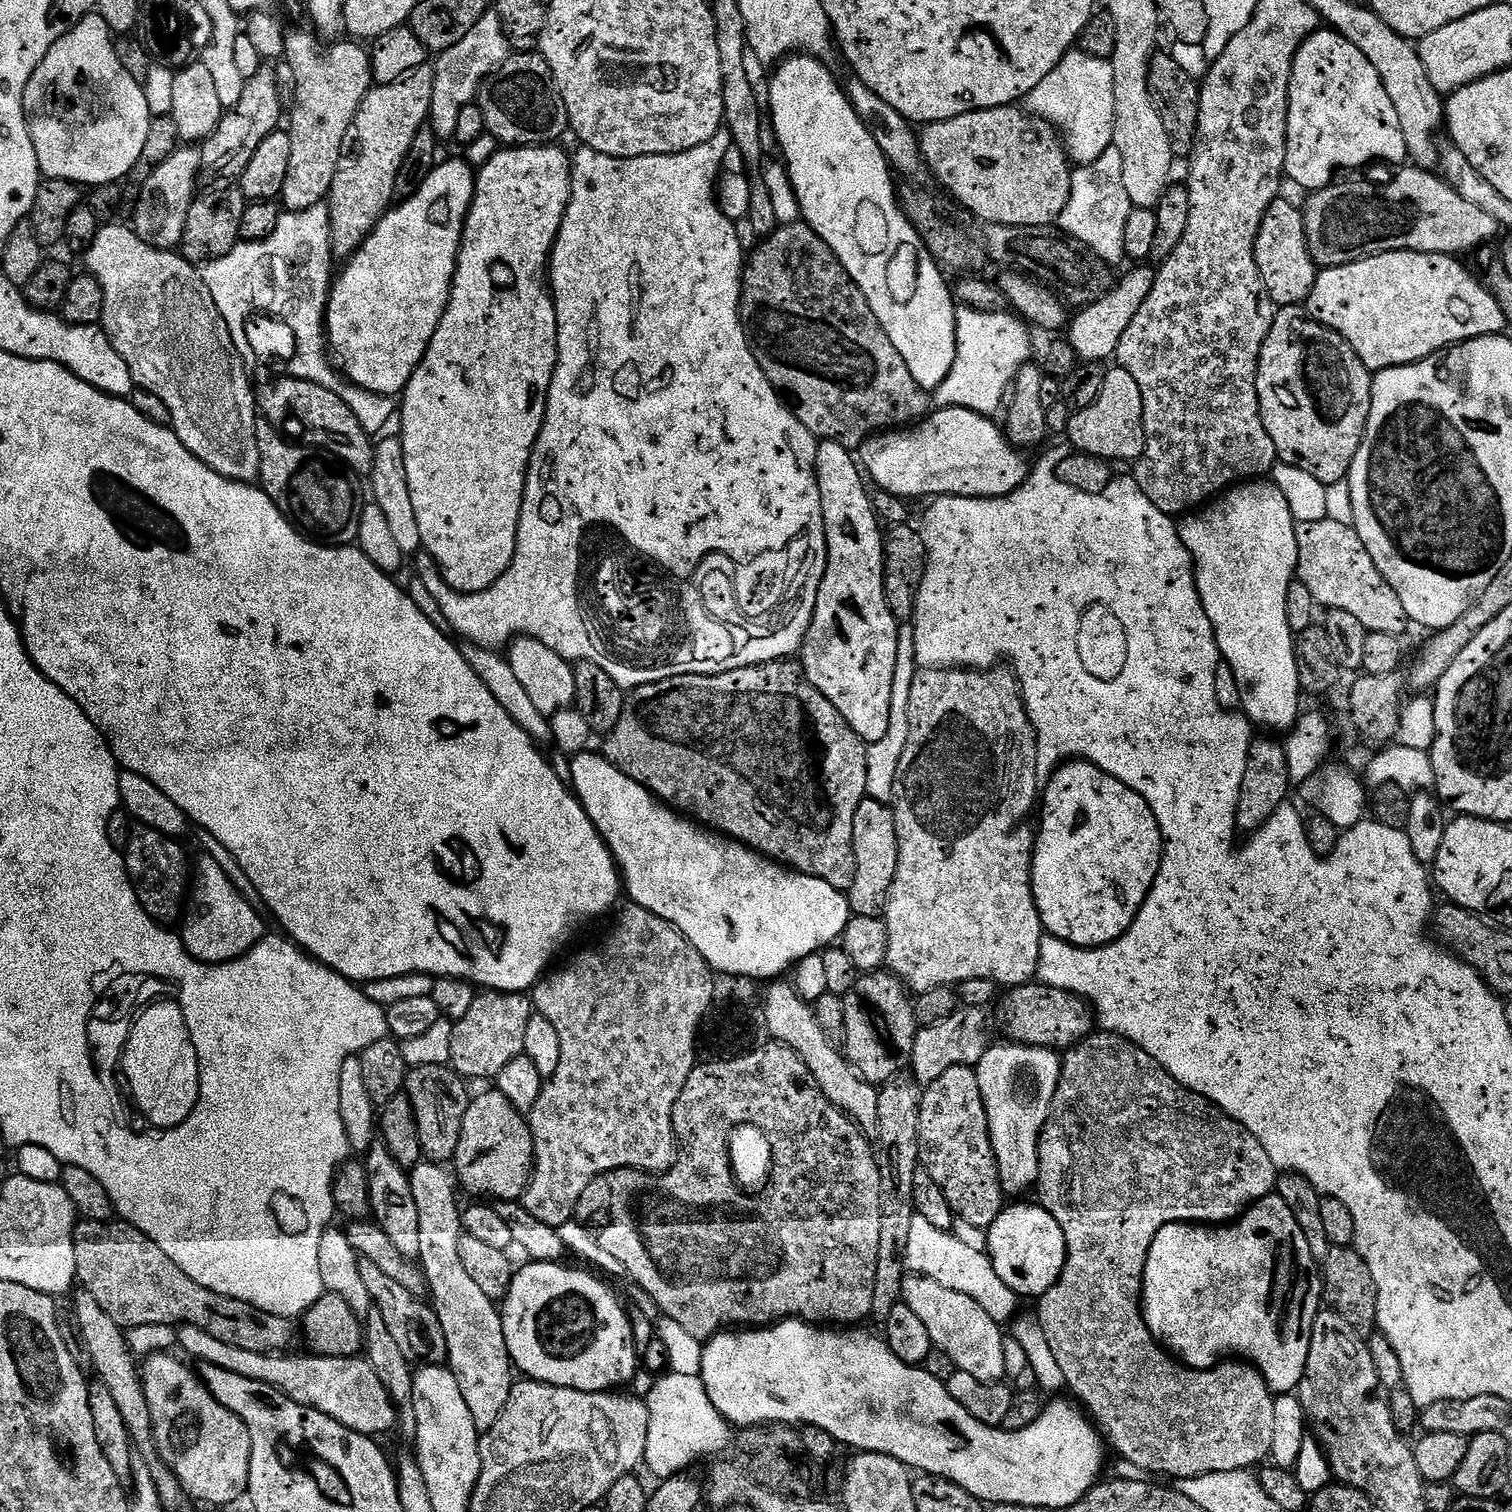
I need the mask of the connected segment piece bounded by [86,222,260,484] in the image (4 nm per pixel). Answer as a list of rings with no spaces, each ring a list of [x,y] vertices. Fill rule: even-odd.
[[[105,223],[96,233],[94,242],[88,245],[86,249],[86,257],[88,256],[87,271],[95,276],[104,291],[104,319],[102,321],[104,333],[110,338],[114,350],[118,354],[122,354],[122,362],[126,362],[126,366],[130,366],[133,385],[136,388],[150,390],[150,394],[158,394],[158,398],[162,398],[162,402],[166,402],[166,410],[170,410],[172,415],[170,427],[182,442],[182,446],[186,446],[186,450],[190,450],[190,454],[194,454],[194,458],[206,462],[206,466],[210,466],[210,470],[214,470],[231,480],[240,480],[244,484],[259,481],[260,459],[258,458],[258,438],[256,437],[258,396],[254,388],[252,392],[251,386],[248,385],[248,376],[244,373],[246,371],[244,359],[236,352],[230,330],[206,286],[201,269],[185,260],[179,251],[150,246],[146,242],[142,242],[142,238],[138,238],[138,234],[127,223],[124,223],[125,225],[116,223]]]

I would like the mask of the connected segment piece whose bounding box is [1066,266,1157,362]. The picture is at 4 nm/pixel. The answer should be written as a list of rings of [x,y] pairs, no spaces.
[[[1148,266],[1133,267],[1136,269],[1126,273],[1121,280],[1119,277],[1101,300],[1084,305],[1071,317],[1066,339],[1072,344],[1081,361],[1108,362],[1115,357],[1118,342],[1122,342],[1122,334],[1126,334],[1126,326],[1130,326],[1130,322],[1134,322],[1134,314],[1138,314],[1138,310],[1142,310],[1142,302],[1146,302],[1156,281],[1157,269],[1144,267]]]

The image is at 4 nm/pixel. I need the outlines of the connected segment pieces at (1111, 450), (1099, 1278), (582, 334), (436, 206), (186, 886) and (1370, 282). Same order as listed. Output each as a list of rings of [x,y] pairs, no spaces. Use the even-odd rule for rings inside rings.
[[[1112,366],[1105,371],[1102,394],[1090,406],[1077,408],[1069,415],[1066,439],[1075,451],[1097,456],[1099,460],[1135,462],[1140,459],[1144,453],[1142,390],[1138,390],[1138,382],[1134,382],[1125,368]]]
[[[1096,1030],[1091,1036],[1078,1042],[1076,1047],[1063,1053],[1058,1090],[1052,1099],[1052,1112],[1040,1135],[1038,1203],[1056,1219],[1058,1226],[1062,1226],[1068,1257],[1054,1286],[1050,1286],[1050,1290],[1046,1290],[1046,1294],[1039,1297],[1038,1317],[1054,1352],[1055,1361],[1065,1374],[1067,1391],[1072,1391],[1071,1395],[1086,1409],[1087,1415],[1100,1429],[1111,1451],[1113,1448],[1122,1459],[1129,1460],[1140,1470],[1172,1476],[1171,1479],[1174,1480],[1190,1479],[1208,1473],[1245,1471],[1263,1465],[1271,1457],[1275,1402],[1274,1394],[1268,1389],[1264,1375],[1247,1362],[1221,1362],[1207,1370],[1190,1368],[1177,1362],[1150,1334],[1144,1321],[1142,1297],[1146,1258],[1150,1254],[1150,1246],[1158,1230],[1162,1230],[1164,1224],[1199,1222],[1209,1226],[1220,1226],[1225,1222],[1235,1221],[1242,1210],[1247,1210],[1262,1198],[1273,1195],[1277,1179],[1278,1170],[1274,1162],[1270,1162],[1270,1154],[1262,1150],[1262,1142],[1258,1142],[1258,1138],[1254,1138],[1250,1130],[1243,1128],[1238,1121],[1231,1120],[1223,1110],[1214,1107],[1206,1098],[1194,1094],[1189,1088],[1183,1088],[1161,1064],[1154,1062],[1154,1058],[1146,1054],[1146,1050],[1134,1046],[1134,1042],[1113,1032]]]
[[[721,130],[714,134],[714,138],[710,138],[710,142],[694,146],[694,150],[669,156],[614,158],[610,154],[580,146],[577,147],[576,156],[574,152],[571,157],[572,197],[550,257],[550,291],[558,318],[556,369],[548,391],[544,424],[528,463],[516,553],[506,574],[502,574],[502,578],[498,578],[494,586],[481,592],[453,592],[430,553],[421,550],[414,556],[415,579],[421,580],[426,590],[430,590],[430,595],[438,601],[438,606],[442,606],[444,624],[457,637],[464,636],[460,638],[467,643],[500,650],[518,636],[529,636],[542,642],[542,646],[550,646],[550,650],[554,650],[554,654],[558,654],[563,660],[594,662],[594,666],[606,670],[606,674],[614,678],[619,688],[631,690],[650,682],[662,682],[668,680],[668,670],[640,672],[633,667],[620,667],[607,652],[598,647],[591,632],[582,630],[582,592],[576,589],[578,554],[574,550],[574,542],[582,538],[580,528],[583,524],[588,524],[589,518],[611,518],[612,524],[620,524],[620,528],[630,537],[632,544],[636,544],[636,548],[644,548],[644,553],[649,554],[650,558],[663,561],[667,568],[675,569],[676,572],[692,572],[692,564],[700,561],[704,552],[712,552],[712,548],[720,548],[720,552],[728,552],[731,556],[740,552],[740,556],[748,560],[748,556],[756,556],[756,552],[764,552],[764,548],[780,548],[780,544],[788,544],[788,540],[796,540],[796,536],[804,536],[804,540],[825,540],[822,498],[816,481],[818,441],[810,434],[810,430],[806,430],[806,426],[802,426],[802,422],[798,422],[780,393],[774,390],[774,386],[770,386],[766,374],[762,374],[762,366],[758,366],[750,350],[748,336],[740,320],[740,278],[744,274],[746,252],[738,242],[735,223],[728,220],[720,208],[718,191],[716,192],[716,175],[728,156],[728,148],[730,152],[732,147],[732,135],[727,130]]]
[[[467,159],[448,160],[437,163],[432,173],[422,182],[422,186],[408,199],[401,199],[399,203],[388,209],[384,216],[376,224],[376,229],[360,243],[360,248],[348,257],[344,268],[339,269],[335,277],[332,291],[328,293],[328,311],[326,313],[326,344],[331,355],[338,361],[339,371],[352,384],[357,384],[362,390],[373,392],[375,396],[395,396],[399,397],[403,393],[404,387],[410,382],[414,370],[422,362],[426,350],[432,341],[434,330],[438,330],[438,322],[442,322],[442,314],[448,305],[448,295],[452,292],[452,279],[456,273],[456,259],[460,253],[460,239],[464,233],[464,223],[468,217],[468,211],[474,198],[476,189],[476,172],[473,165]]]
[[[140,826],[137,829],[137,832],[135,829],[129,835],[128,847],[122,852],[128,877],[136,887],[146,914],[165,926],[175,925],[183,917],[186,897],[190,891],[190,860],[188,864],[188,856],[179,839],[153,828]]]
[[[1379,252],[1377,256],[1366,256],[1362,260],[1355,260],[1342,266],[1322,268],[1316,273],[1316,281],[1306,301],[1306,311],[1312,319],[1317,320],[1322,326],[1337,332],[1356,351],[1360,361],[1373,374],[1387,368],[1416,364],[1419,360],[1425,360],[1436,352],[1442,352],[1444,349],[1452,347],[1453,344],[1461,344],[1463,340],[1477,340],[1480,336],[1501,335],[1505,331],[1504,327],[1506,327],[1502,306],[1498,306],[1498,302],[1494,302],[1494,294],[1490,294],[1490,290],[1485,288],[1477,277],[1475,280],[1458,261],[1456,256],[1443,256],[1433,252]]]

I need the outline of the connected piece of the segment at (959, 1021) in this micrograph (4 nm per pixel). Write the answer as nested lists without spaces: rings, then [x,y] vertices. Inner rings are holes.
[[[964,1008],[950,1014],[943,1022],[938,1022],[929,1028],[920,1028],[914,1038],[914,1050],[910,1075],[917,1084],[927,1086],[934,1083],[946,1070],[954,1066],[967,1064],[974,1066],[988,1053],[990,1039],[988,1040],[988,1020],[983,1008]]]

